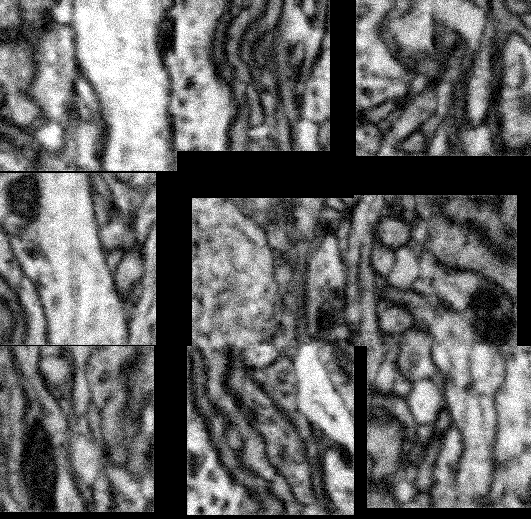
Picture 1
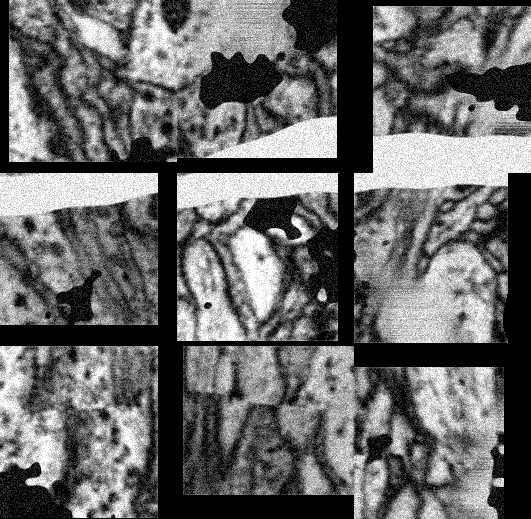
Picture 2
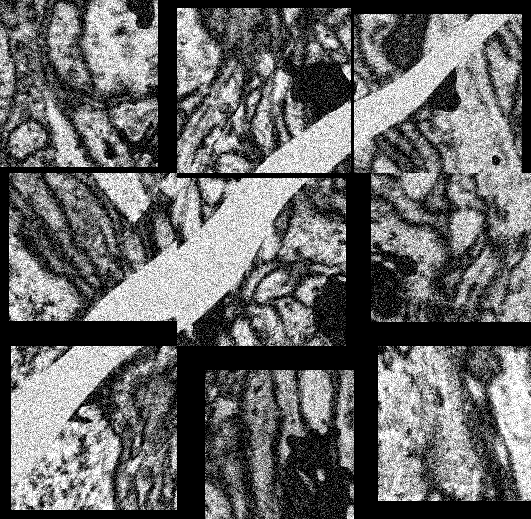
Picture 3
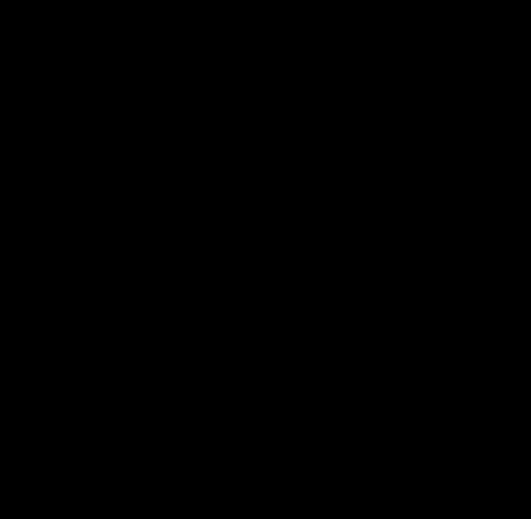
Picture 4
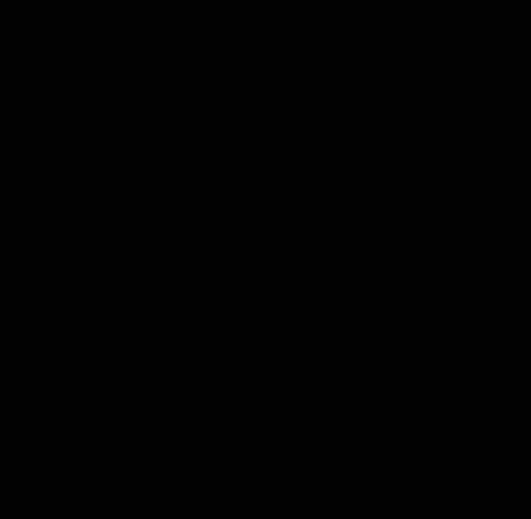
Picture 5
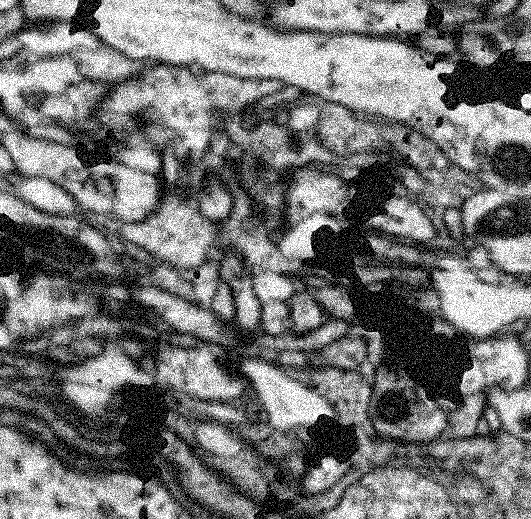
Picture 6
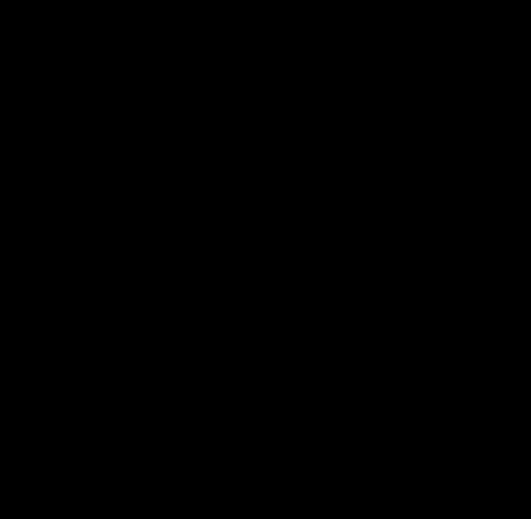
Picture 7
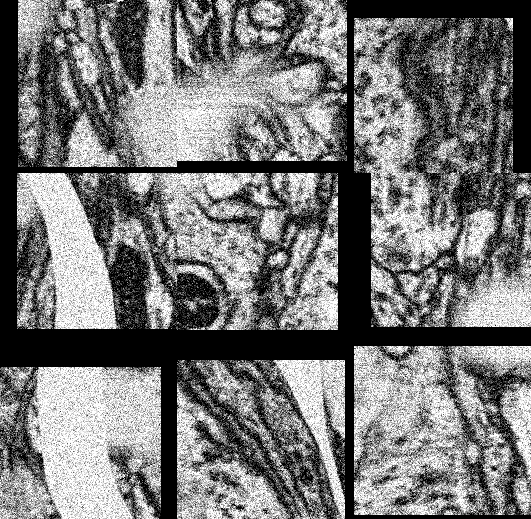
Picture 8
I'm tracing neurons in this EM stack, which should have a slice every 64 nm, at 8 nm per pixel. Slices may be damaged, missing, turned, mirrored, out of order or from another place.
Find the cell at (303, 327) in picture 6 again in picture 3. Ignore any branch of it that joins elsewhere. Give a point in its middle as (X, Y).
(232, 167)

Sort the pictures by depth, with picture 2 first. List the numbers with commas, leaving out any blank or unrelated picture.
2, 8, 3, 1, 6

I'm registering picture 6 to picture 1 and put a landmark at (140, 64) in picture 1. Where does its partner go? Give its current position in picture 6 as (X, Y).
(134, 7)

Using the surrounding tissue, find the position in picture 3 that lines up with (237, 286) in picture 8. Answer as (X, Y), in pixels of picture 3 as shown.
(423, 284)

